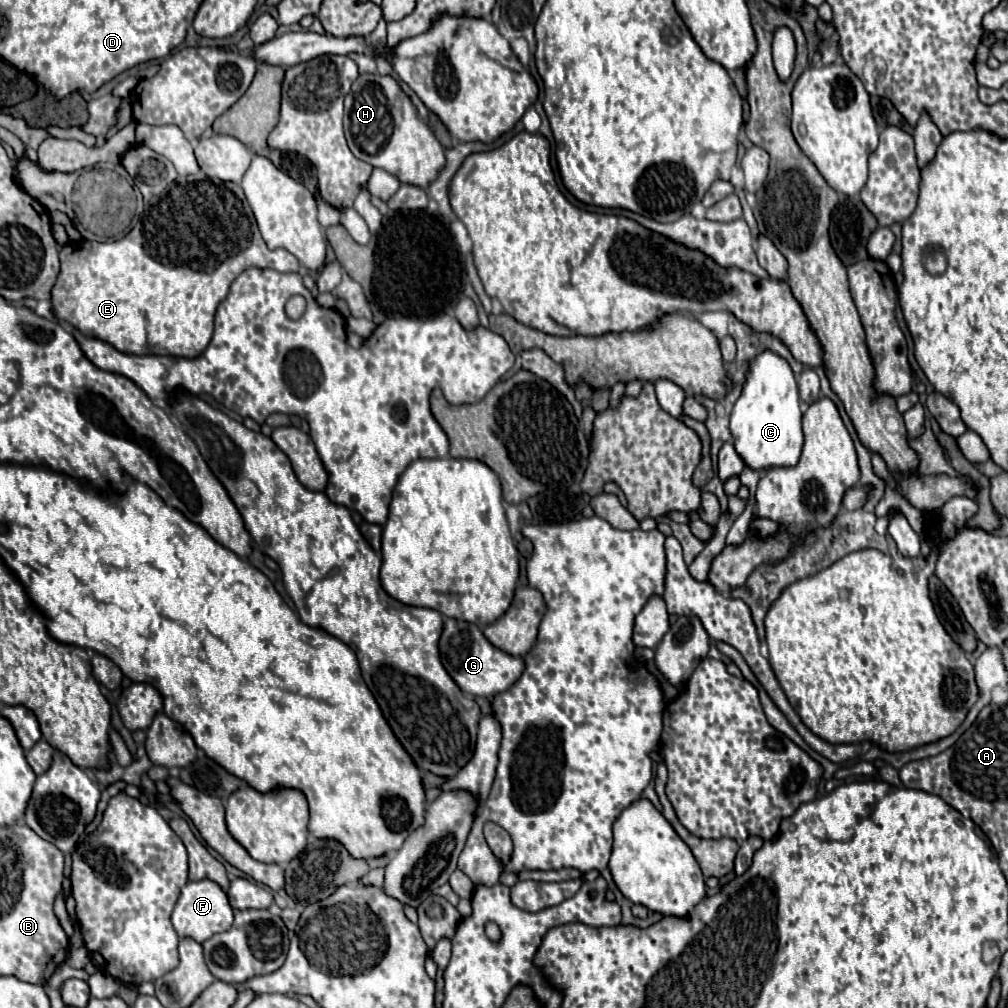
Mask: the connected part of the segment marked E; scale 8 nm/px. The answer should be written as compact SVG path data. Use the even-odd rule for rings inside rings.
M203 173L197 175L187 175L187 177L177 177L173 181L173 189L171 185L141 213L139 223L119 241L107 241L107 243L97 243L97 241L75 241L75 243L67 243L61 249L61 271L57 277L57 283L53 287L53 307L59 315L61 321L77 327L83 335L89 337L99 337L107 343L111 343L115 349L123 351L123 353L133 353L133 355L147 355L147 353L155 353L155 355L173 355L173 357L199 357L199 353L203 353L203 349L207 349L211 337L213 337L213 329L215 329L215 311L217 305L221 301L225 301L231 283L235 281L235 277L239 273L243 273L245 269L257 267L257 269L275 269L279 273L297 273L299 271L299 261L285 249L267 249L265 241L261 239L261 233L257 229L257 223L253 219L253 211L245 199L245 193L239 185L235 183L225 183L219 179L211 179Z

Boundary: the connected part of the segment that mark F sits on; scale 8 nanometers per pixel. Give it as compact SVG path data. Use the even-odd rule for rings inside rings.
M211 879L201 881L187 881L187 885L181 889L181 895L175 903L171 921L175 923L175 931L179 937L191 937L197 943L203 943L215 933L227 931L233 925L233 907L229 905L227 893Z

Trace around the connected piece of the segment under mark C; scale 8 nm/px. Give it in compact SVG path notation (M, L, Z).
M765 351L751 361L743 393L731 411L731 435L735 451L753 471L797 465L803 447L801 407L793 371L779 355Z

